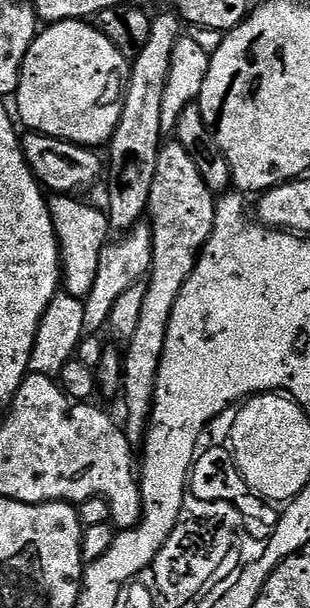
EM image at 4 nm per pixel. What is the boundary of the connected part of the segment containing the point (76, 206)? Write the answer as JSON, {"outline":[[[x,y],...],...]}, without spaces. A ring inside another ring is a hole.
{"outline":[[[53,194],[47,200],[47,215],[53,223],[53,234],[61,248],[61,271],[66,293],[88,294],[99,270],[99,254],[111,236],[109,217],[104,211],[77,200],[73,194]]]}

